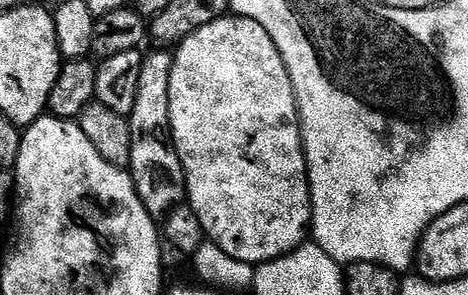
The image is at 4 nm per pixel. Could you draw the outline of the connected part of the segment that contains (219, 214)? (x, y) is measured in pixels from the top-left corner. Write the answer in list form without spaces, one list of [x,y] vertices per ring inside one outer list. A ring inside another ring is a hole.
[[[226,17],[203,25],[203,29],[181,40],[173,55],[173,68],[169,82],[169,110],[173,125],[173,141],[177,144],[177,151],[181,154],[181,164],[187,176],[188,206],[192,207],[193,212],[199,217],[206,236],[217,243],[219,249],[223,249],[223,252],[238,258],[239,261],[260,265],[289,255],[306,242],[313,222],[313,200],[309,198],[309,173],[305,169],[305,153],[301,141],[301,117],[297,113],[297,94],[291,85],[287,65],[275,41],[271,41],[263,25],[250,19]]]

